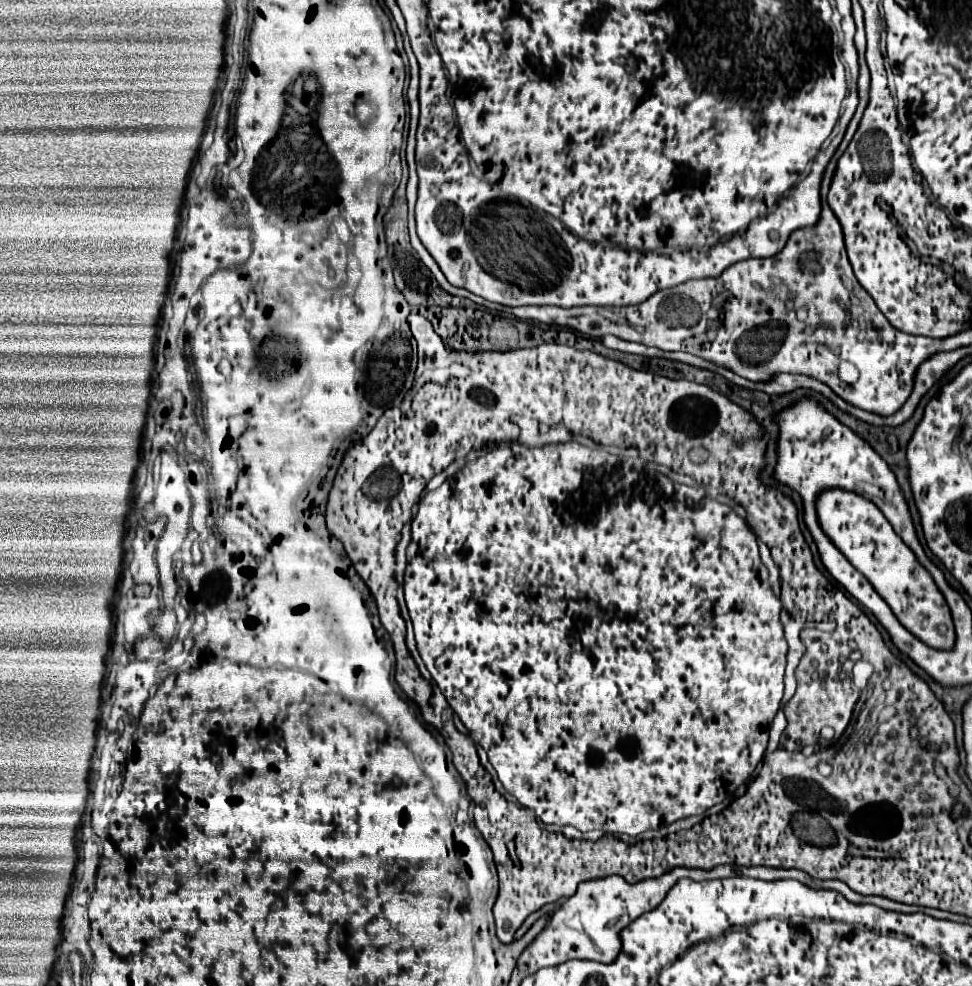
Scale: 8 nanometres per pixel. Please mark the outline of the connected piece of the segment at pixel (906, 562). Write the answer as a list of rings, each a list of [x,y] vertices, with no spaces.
[[[844,490],[822,492],[818,496],[816,510],[820,526],[828,538],[832,538],[836,548],[852,562],[852,566],[868,578],[874,590],[892,608],[900,624],[928,646],[950,650],[956,638],[950,608],[928,570],[916,560],[914,552],[906,548],[884,514],[874,504],[870,504],[870,500]]]

